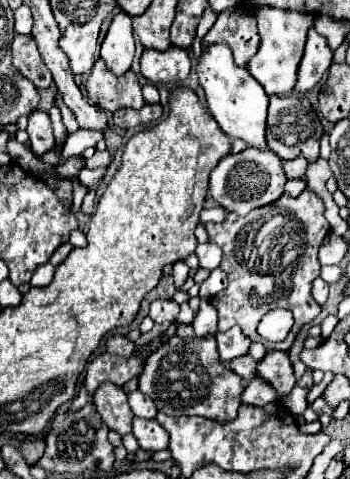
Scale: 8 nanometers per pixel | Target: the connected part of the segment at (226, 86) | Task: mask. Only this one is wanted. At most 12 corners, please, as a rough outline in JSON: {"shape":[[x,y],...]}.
{"shape":[[228,45],[196,65],[208,109],[230,139],[266,147],[268,95]]}

